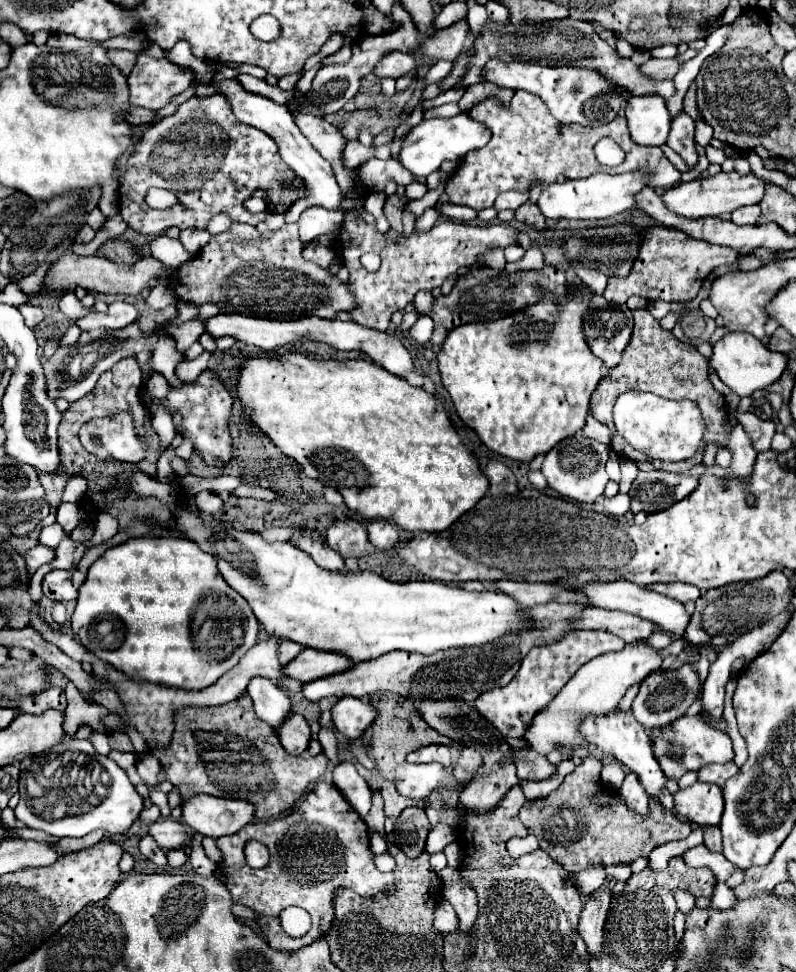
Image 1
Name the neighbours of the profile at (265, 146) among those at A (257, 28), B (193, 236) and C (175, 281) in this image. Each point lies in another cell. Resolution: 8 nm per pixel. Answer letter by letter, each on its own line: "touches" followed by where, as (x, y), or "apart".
A: apart
B: touches (194, 228)
C: touches (245, 223)

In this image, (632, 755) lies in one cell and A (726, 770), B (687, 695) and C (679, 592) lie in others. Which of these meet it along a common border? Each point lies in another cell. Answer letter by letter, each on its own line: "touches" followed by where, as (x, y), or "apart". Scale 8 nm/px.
A: apart
B: touches (638, 720)
C: apart

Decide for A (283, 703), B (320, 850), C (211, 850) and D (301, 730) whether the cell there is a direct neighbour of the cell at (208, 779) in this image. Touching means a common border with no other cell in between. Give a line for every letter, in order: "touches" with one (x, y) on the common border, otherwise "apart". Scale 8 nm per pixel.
A: touches (257, 715)
B: touches (307, 790)
C: apart
D: touches (285, 749)

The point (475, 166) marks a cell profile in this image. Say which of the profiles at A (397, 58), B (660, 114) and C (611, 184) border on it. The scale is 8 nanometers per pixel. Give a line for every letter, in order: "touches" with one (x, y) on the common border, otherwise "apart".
A: apart
B: touches (633, 139)
C: touches (614, 174)

